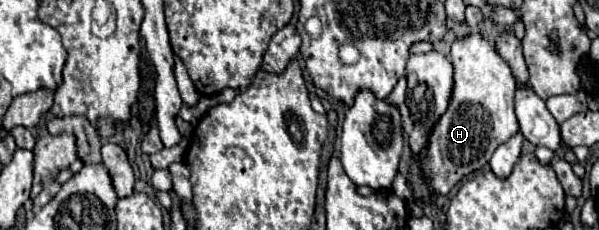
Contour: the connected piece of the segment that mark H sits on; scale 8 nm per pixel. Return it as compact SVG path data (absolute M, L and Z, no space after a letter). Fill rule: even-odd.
M470 33L456 39L450 57L454 65L452 97L422 151L422 173L426 175L428 197L414 199L416 203L430 203L440 195L448 195L464 175L480 171L490 161L496 147L518 133L518 121L514 117L514 75L510 65L496 53L484 35Z

